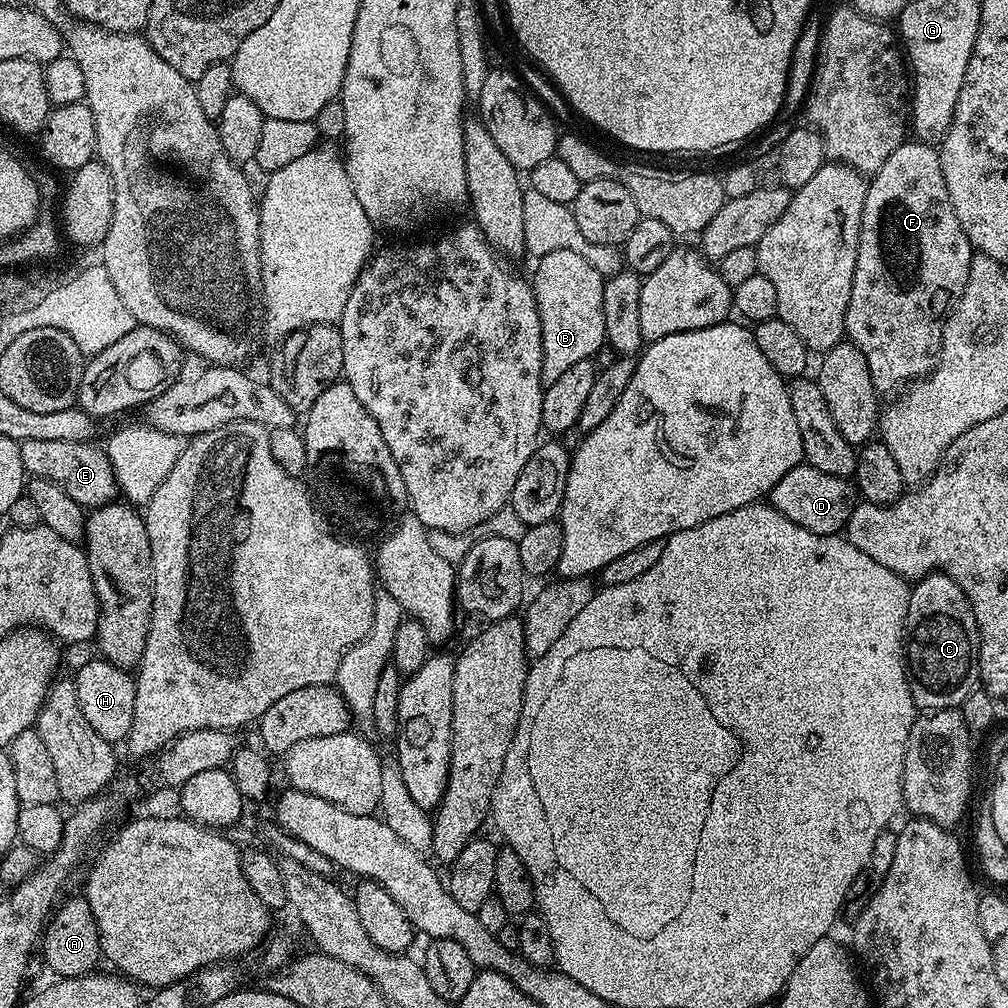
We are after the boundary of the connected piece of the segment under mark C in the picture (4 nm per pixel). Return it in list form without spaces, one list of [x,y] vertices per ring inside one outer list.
[[[931,572],[929,576],[923,576],[921,580],[915,581],[911,585],[908,594],[908,622],[906,625],[906,667],[908,669],[908,685],[912,691],[912,697],[916,703],[917,709],[931,710],[937,712],[943,708],[959,709],[961,702],[971,694],[977,691],[980,679],[980,627],[976,625],[974,618],[974,610],[970,606],[970,602],[966,598],[966,594],[958,586],[958,582],[954,582],[949,576],[945,576],[943,572]]]

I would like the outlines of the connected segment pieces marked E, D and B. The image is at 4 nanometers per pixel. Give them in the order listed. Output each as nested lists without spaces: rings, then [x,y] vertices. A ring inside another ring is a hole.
[[[19,441],[22,454],[22,466],[25,473],[32,478],[52,480],[74,502],[81,504],[86,510],[101,508],[104,504],[113,503],[118,496],[116,474],[107,451],[103,447],[95,448],[92,442],[30,442]]]
[[[802,462],[772,488],[770,503],[782,514],[786,514],[790,522],[814,534],[834,536],[847,525],[850,514],[857,506],[858,492],[851,479],[822,474],[822,470],[814,470],[814,466]]]
[[[550,250],[550,254],[539,257],[535,263],[536,273],[530,276],[530,283],[538,306],[538,318],[542,322],[542,374],[540,380],[547,386],[554,382],[556,378],[560,378],[566,370],[570,370],[572,366],[577,365],[578,362],[592,360],[596,352],[605,347],[604,319],[602,318],[602,290],[604,289],[605,277],[600,276],[598,270],[594,270],[594,266],[590,266],[590,262],[586,262],[586,258],[582,258],[582,254],[574,254],[574,250]]]

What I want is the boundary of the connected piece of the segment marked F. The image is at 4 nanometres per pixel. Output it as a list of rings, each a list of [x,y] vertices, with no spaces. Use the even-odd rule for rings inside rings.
[[[915,138],[900,144],[898,150],[894,150],[894,154],[890,154],[890,158],[886,158],[886,162],[882,162],[880,169],[868,180],[866,202],[862,206],[854,286],[852,287],[852,297],[850,298],[850,306],[846,310],[846,322],[844,323],[847,339],[864,355],[866,366],[870,366],[870,378],[874,382],[877,393],[885,394],[884,392],[892,391],[892,393],[895,393],[901,386],[927,376],[935,368],[936,361],[940,359],[944,322],[948,319],[949,312],[952,311],[956,301],[964,292],[973,255],[972,243],[968,241],[962,226],[958,222],[958,214],[954,214],[954,206],[950,202],[950,190],[946,190],[946,178],[942,174],[939,151],[931,143],[921,142]]]

